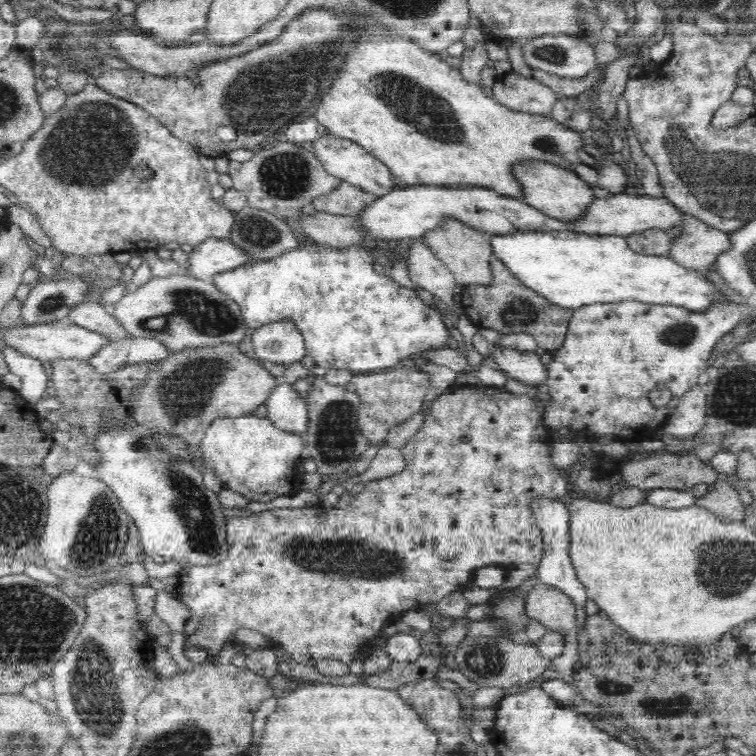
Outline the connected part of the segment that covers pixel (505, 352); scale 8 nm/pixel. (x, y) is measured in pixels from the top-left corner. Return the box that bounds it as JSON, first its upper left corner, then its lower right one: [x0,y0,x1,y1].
[489,346,548,385]

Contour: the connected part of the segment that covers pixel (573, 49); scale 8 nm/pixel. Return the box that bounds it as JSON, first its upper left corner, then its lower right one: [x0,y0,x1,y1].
[521,34,597,79]

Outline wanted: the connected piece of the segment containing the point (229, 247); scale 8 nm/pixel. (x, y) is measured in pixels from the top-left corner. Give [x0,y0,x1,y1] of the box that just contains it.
[188,237,250,280]

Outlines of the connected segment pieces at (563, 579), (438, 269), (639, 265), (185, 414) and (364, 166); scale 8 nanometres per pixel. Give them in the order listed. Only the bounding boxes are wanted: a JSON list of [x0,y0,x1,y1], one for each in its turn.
[[529,497,588,628],[406,239,463,316],[489,230,736,313],[132,343,278,452],[311,134,394,197]]

